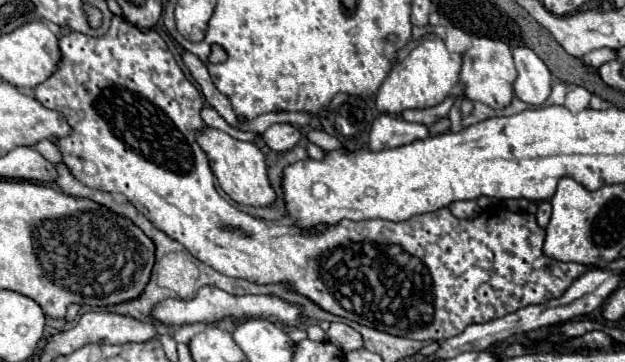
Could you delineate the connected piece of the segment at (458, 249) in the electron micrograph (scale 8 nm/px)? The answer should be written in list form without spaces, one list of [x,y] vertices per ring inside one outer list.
[[[120,16],[112,18],[112,26],[108,30],[108,34],[104,34],[102,38],[90,38],[78,32],[70,32],[66,36],[60,38],[60,50],[62,50],[62,60],[58,64],[58,70],[40,86],[36,86],[36,100],[42,102],[46,108],[64,112],[68,124],[72,126],[72,134],[68,138],[56,138],[62,156],[64,156],[64,164],[70,168],[70,172],[86,186],[96,188],[96,190],[104,190],[104,192],[120,192],[124,194],[152,224],[154,228],[162,230],[164,234],[168,234],[172,240],[178,240],[180,244],[184,244],[184,248],[198,258],[200,262],[212,266],[214,270],[232,276],[232,278],[242,278],[254,284],[288,284],[292,292],[312,300],[316,306],[320,306],[322,310],[334,314],[334,316],[342,316],[348,318],[352,322],[358,322],[362,326],[392,334],[392,336],[404,336],[404,338],[412,338],[412,340],[432,340],[432,342],[442,342],[446,338],[458,336],[462,334],[470,324],[484,324],[490,322],[494,318],[502,318],[510,312],[516,312],[524,306],[530,304],[544,304],[548,300],[560,298],[566,288],[580,278],[586,270],[594,268],[594,266],[584,266],[584,264],[576,264],[576,262],[558,262],[554,258],[544,256],[542,252],[542,244],[544,244],[544,228],[538,226],[536,216],[528,214],[528,212],[510,212],[510,210],[492,210],[486,214],[480,214],[476,218],[470,220],[460,220],[456,218],[448,208],[444,210],[436,210],[432,214],[418,214],[416,218],[410,218],[408,222],[384,222],[384,220],[364,220],[364,222],[352,222],[352,220],[342,220],[338,226],[322,226],[318,236],[308,236],[302,230],[298,230],[296,226],[266,226],[264,222],[240,212],[238,208],[232,208],[218,192],[214,186],[214,174],[210,170],[208,158],[206,154],[200,150],[200,146],[194,140],[194,132],[196,128],[202,128],[204,122],[200,118],[200,108],[202,108],[202,98],[200,92],[188,82],[188,78],[184,76],[184,72],[180,70],[180,66],[176,64],[172,52],[168,50],[166,42],[160,38],[160,34],[156,30],[150,32],[140,32],[136,26],[132,26],[130,22],[126,22]]]

